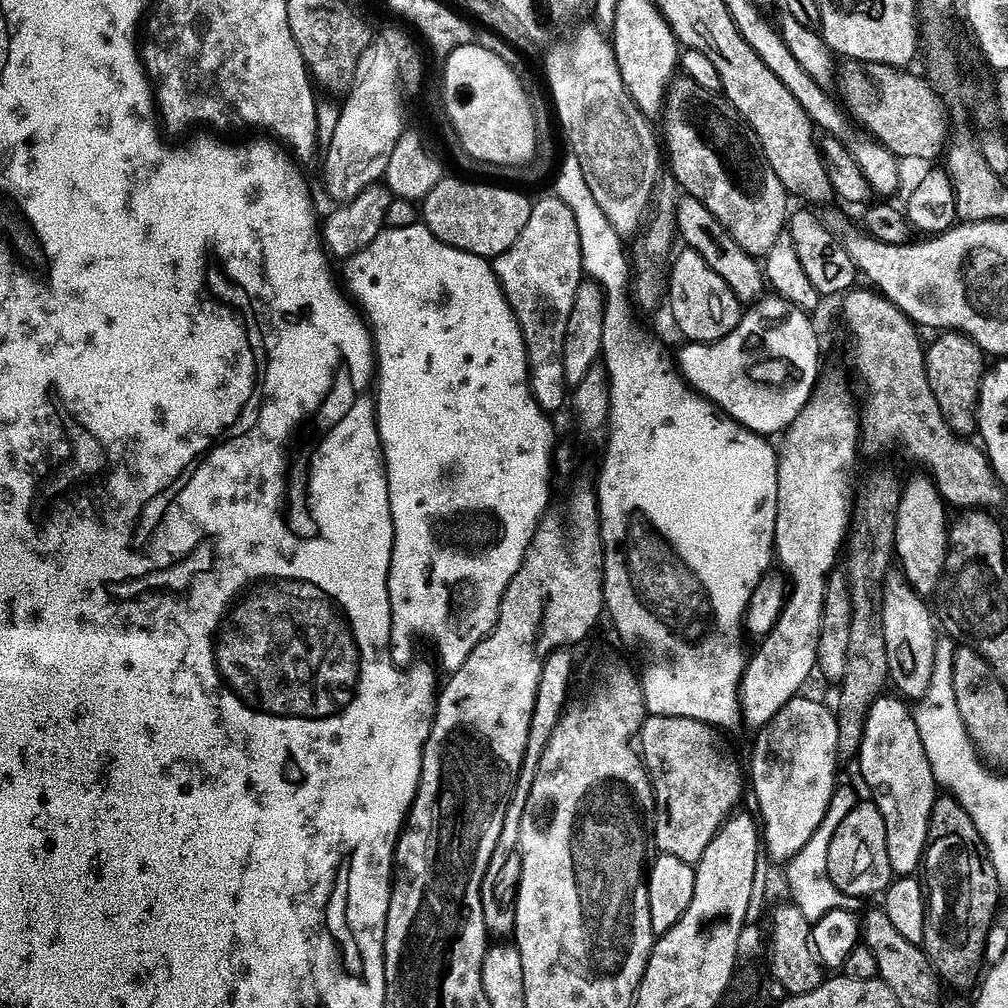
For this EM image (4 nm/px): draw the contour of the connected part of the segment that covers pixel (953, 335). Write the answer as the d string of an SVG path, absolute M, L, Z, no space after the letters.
M951 330L940 334L925 351L927 381L934 392L942 416L955 433L965 438L977 431L977 412L980 403L981 382L986 375L985 353L968 336Z

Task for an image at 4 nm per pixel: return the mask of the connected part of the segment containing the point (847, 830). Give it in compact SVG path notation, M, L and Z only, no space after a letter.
M860 802L838 826L833 842L830 843L829 876L842 894L849 898L879 897L887 892L893 882L894 873L887 850L886 826L882 814L872 802Z

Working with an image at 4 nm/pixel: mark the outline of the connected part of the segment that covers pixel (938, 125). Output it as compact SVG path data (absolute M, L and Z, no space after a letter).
M847 60L838 70L838 88L840 84L847 113L860 122L873 139L899 159L928 162L940 158L950 140L947 101L925 77L911 72L882 63Z

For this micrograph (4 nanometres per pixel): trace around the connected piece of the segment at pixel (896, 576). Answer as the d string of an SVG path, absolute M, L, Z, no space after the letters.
M892 570L885 579L884 609L882 621L885 627L886 651L889 654L889 674L891 683L895 686L905 701L924 702L934 675L938 620L932 617L928 609L929 601L919 596L904 577L903 572Z

